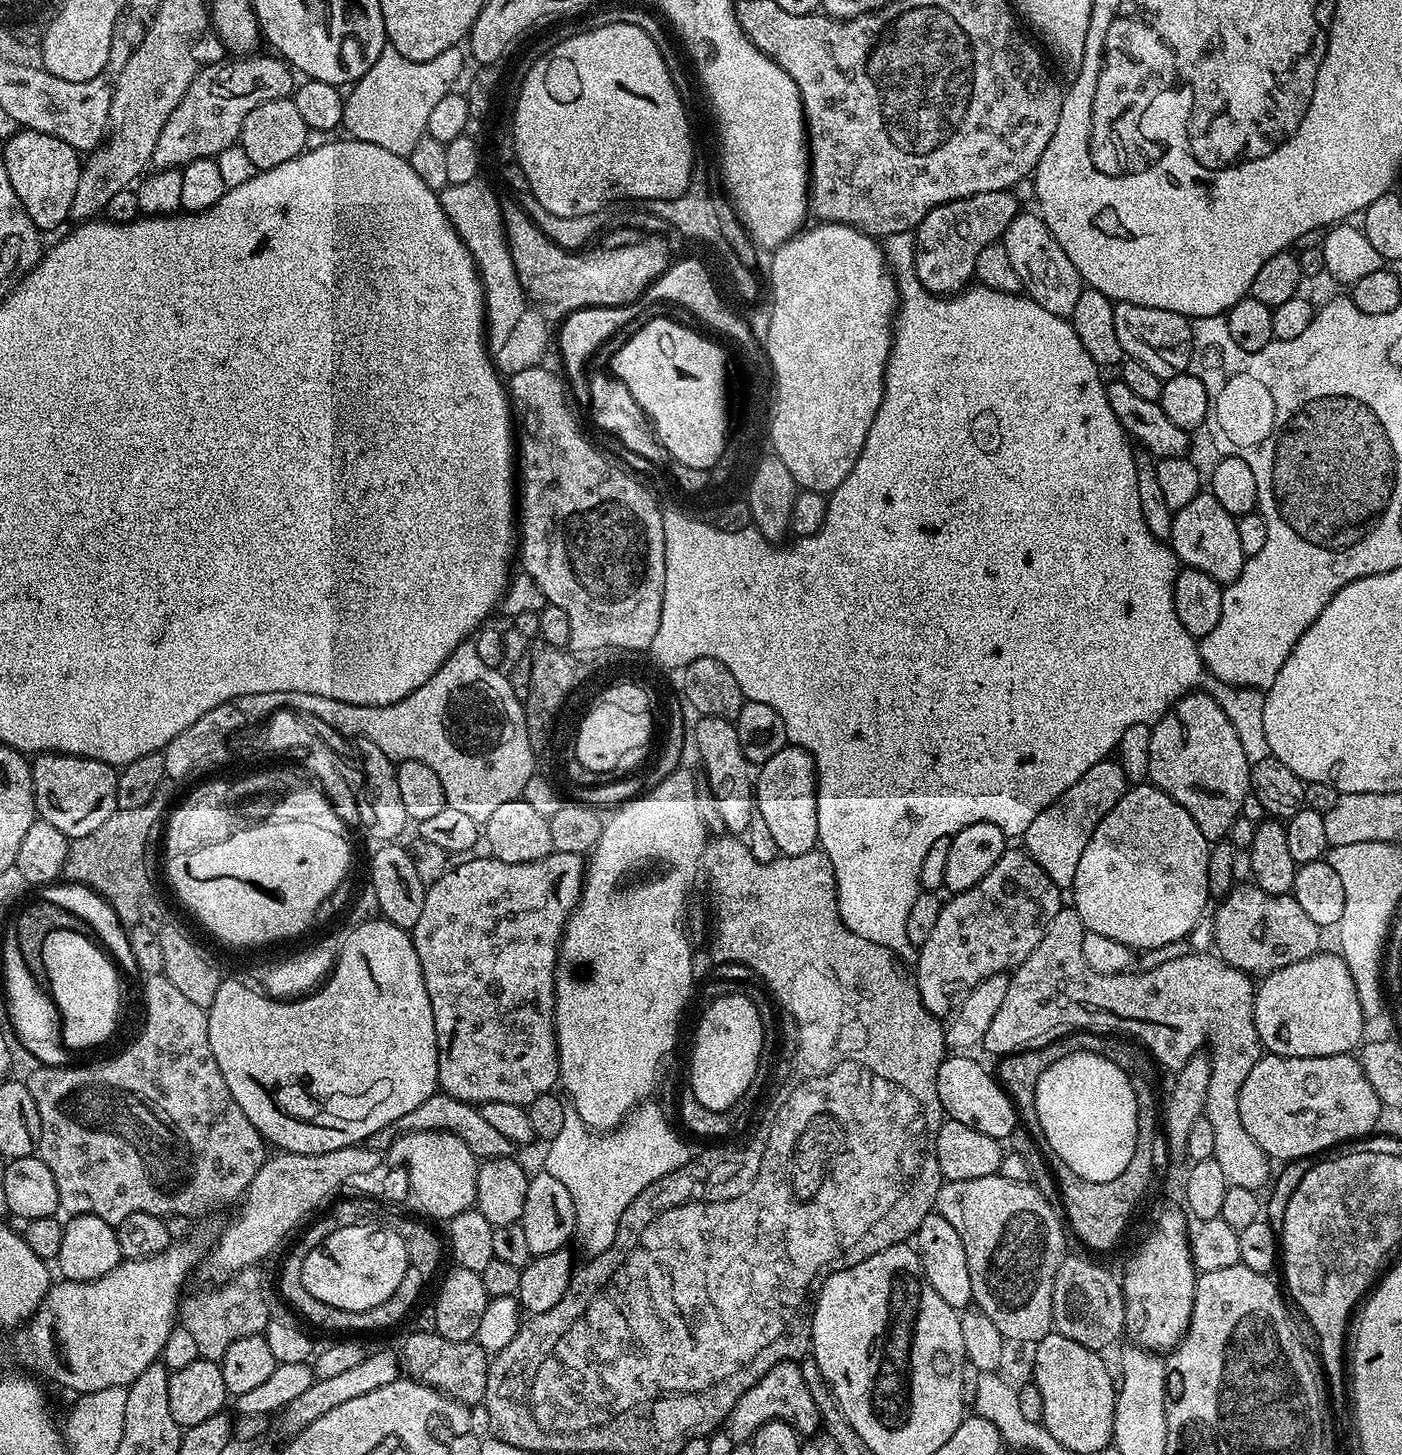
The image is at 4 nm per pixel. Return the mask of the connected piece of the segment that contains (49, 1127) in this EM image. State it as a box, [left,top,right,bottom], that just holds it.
[26,974,266,1226]

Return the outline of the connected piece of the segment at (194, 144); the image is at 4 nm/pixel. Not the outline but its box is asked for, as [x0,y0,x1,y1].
[152,55,293,169]

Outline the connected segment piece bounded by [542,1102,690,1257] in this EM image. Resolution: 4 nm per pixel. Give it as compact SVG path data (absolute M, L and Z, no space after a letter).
M641 1103L620 1127L610 1132L593 1132L586 1126L586 1122L582 1122L582 1118L578 1118L575 1110L568 1106L558 1138L547 1141L548 1153L544 1156L543 1171L558 1178L558 1182L562 1182L566 1190L570 1190L570 1198L574 1198L578 1240L584 1243L589 1257L602 1254L610 1246L610 1242L614 1242L614 1234L618 1234L618 1222L622 1214L626 1214L626 1206L630 1206L630 1202L634 1202L634 1198L637 1198L642 1190L664 1175L678 1171L690 1159L690 1152L684 1145L683 1138L668 1125L663 1110L652 1103Z

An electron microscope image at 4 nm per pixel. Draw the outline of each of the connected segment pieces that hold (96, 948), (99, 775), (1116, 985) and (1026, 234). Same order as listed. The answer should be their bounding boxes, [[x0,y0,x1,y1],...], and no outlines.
[[44,932,121,1048],[31,752,118,841],[983,906,1270,1189],[1004,211,1086,317]]

